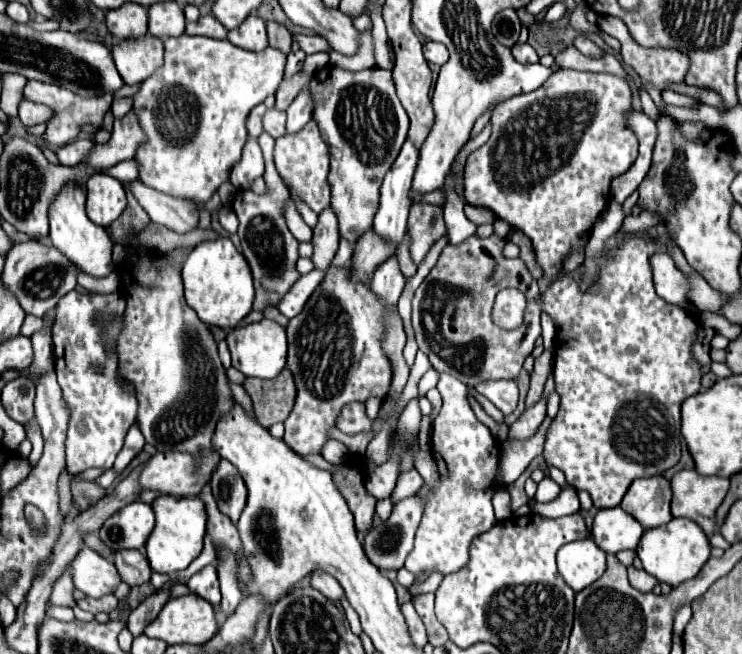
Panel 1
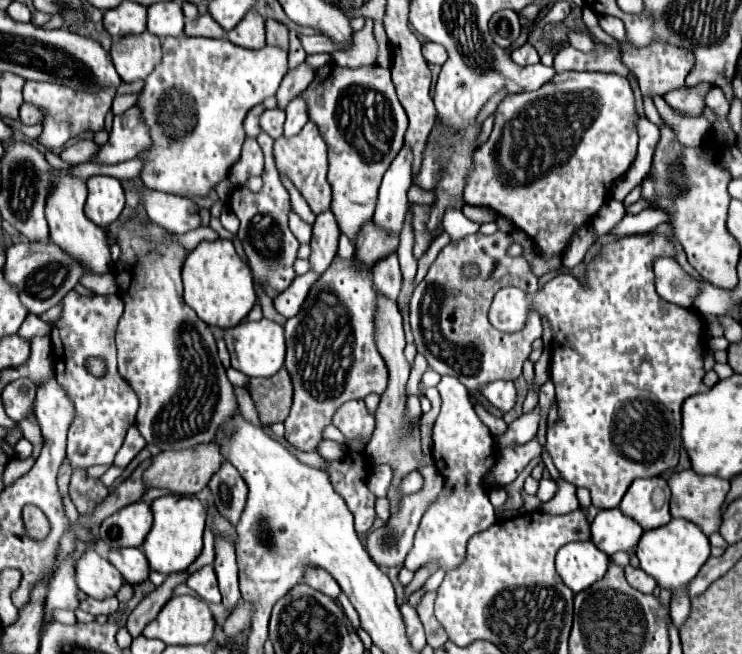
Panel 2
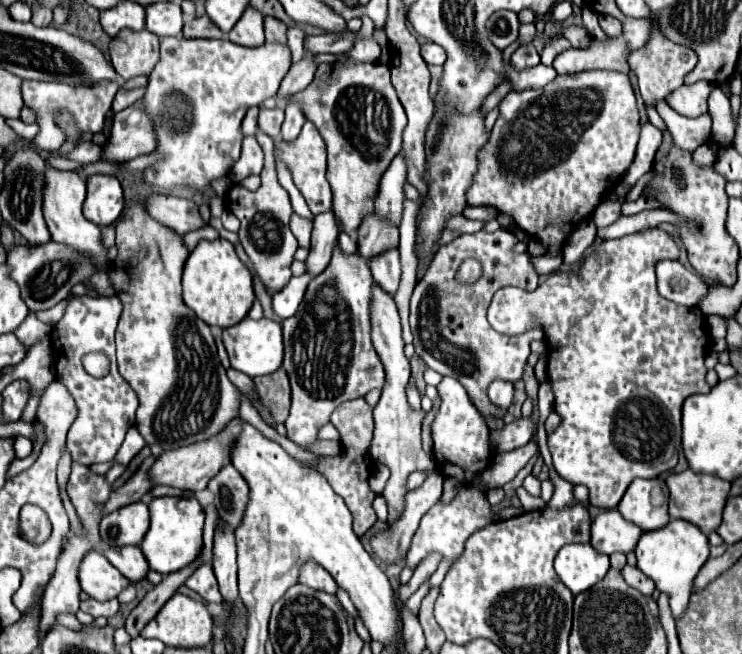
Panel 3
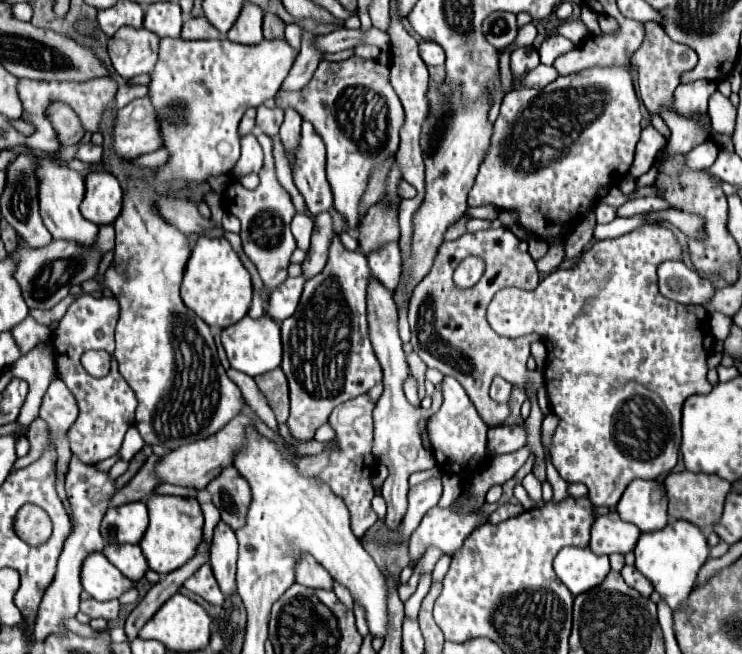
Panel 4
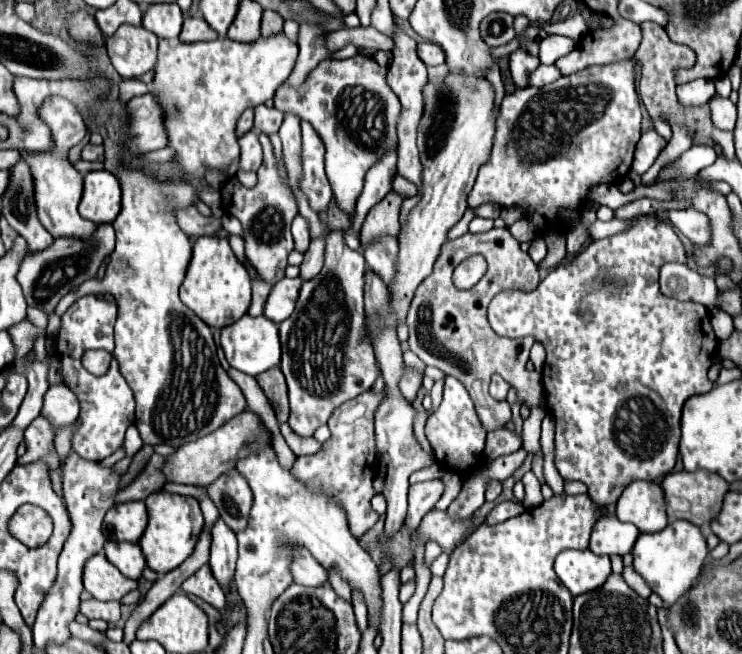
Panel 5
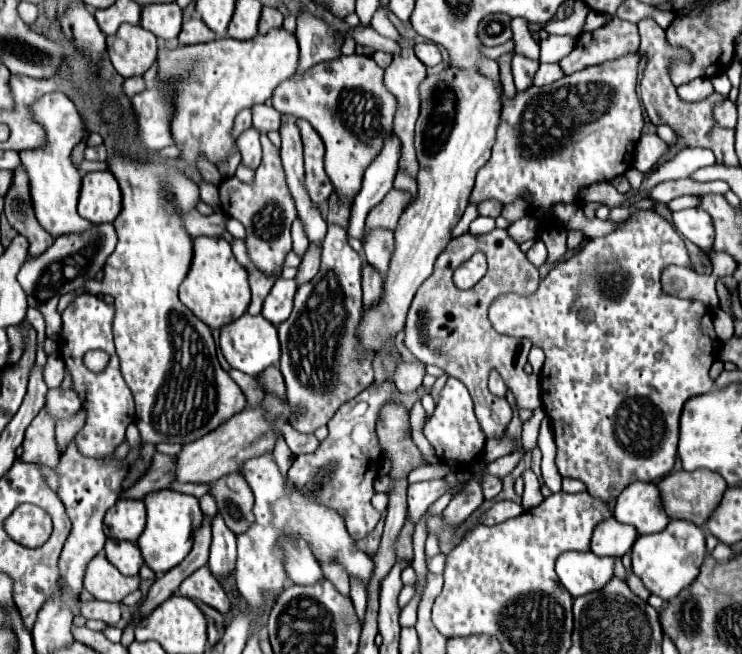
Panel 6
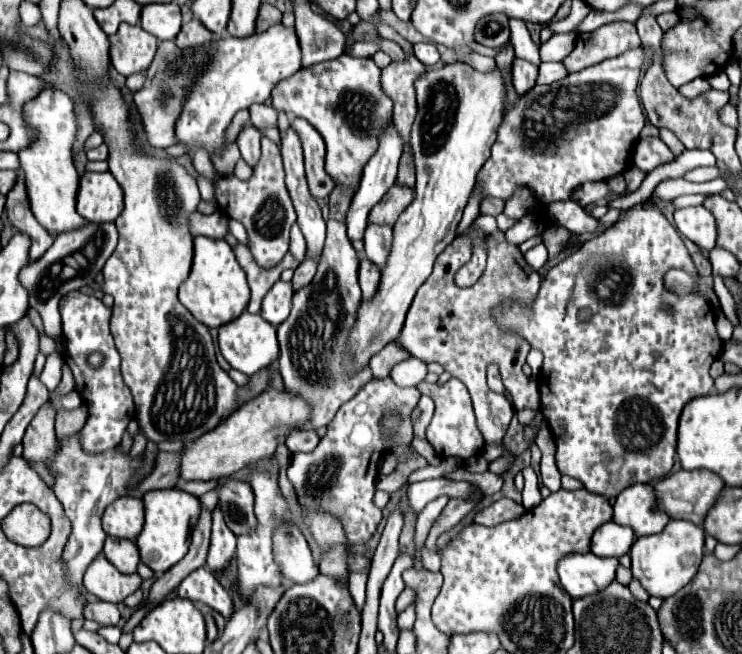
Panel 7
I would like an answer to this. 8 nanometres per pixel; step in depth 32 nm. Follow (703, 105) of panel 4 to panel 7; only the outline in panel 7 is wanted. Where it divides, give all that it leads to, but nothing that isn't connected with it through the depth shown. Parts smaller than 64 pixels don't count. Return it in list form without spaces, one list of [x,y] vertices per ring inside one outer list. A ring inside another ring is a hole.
[[[696,78],[696,80],[680,86],[678,90],[680,90],[680,94],[684,94],[686,98],[696,98],[696,96],[712,90],[712,86],[710,86],[710,82],[708,82],[706,78]]]

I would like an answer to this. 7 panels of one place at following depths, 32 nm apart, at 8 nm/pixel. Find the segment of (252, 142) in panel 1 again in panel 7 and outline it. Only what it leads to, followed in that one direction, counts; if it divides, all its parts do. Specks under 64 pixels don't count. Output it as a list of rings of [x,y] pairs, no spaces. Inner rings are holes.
[[[246,126],[236,138],[236,144],[242,152],[242,160],[252,168],[260,160],[260,136],[262,136],[260,130],[256,130],[254,126]]]

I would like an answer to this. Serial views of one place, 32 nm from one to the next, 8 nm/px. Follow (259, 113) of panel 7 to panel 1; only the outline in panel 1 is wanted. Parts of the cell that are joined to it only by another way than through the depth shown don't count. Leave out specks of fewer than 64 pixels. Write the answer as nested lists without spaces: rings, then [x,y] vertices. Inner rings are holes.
[[[268,110],[268,114],[264,116],[264,130],[274,138],[284,136],[286,134],[286,114],[278,110]]]

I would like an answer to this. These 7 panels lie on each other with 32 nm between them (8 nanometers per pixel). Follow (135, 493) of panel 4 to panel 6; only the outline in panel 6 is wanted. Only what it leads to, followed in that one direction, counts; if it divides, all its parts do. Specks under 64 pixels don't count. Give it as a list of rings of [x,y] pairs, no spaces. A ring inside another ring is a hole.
[[[154,454],[152,464],[148,468],[148,472],[128,490],[124,490],[120,494],[120,498],[132,498],[132,500],[144,500],[146,494],[156,492],[156,490],[164,490],[170,486],[172,482],[172,456],[164,456],[164,454]]]

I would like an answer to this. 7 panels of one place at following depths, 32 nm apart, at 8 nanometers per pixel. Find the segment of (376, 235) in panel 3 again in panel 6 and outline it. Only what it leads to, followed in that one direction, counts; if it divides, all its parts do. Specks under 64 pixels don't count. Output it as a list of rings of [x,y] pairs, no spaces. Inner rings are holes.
[[[390,190],[384,200],[380,204],[376,204],[368,218],[366,218],[366,226],[364,226],[364,238],[372,232],[372,230],[396,230],[398,226],[398,218],[406,206],[406,202],[410,200],[408,192],[400,192],[400,190]]]

